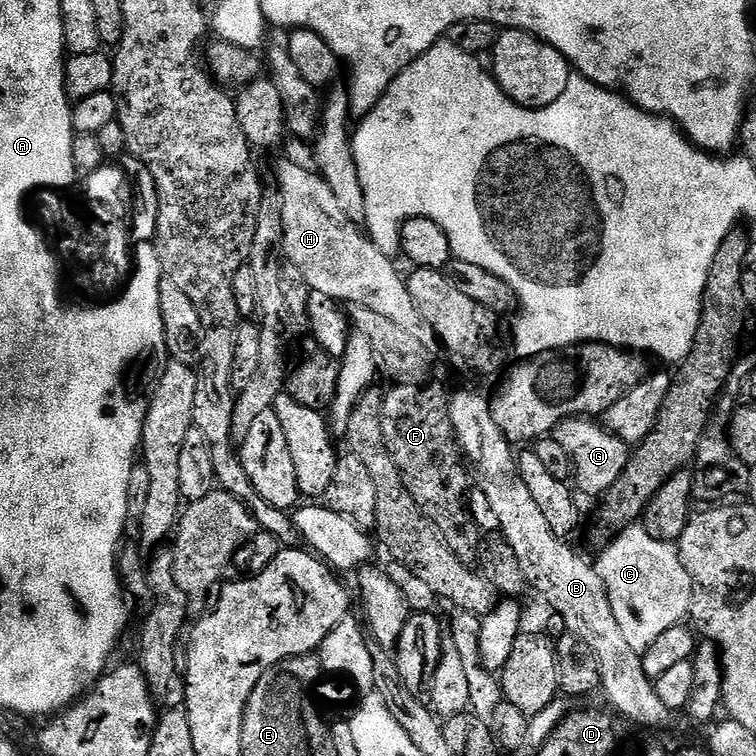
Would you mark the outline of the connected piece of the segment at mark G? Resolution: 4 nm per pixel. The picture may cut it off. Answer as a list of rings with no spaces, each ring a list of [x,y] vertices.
[[[592,418],[564,420],[557,428],[552,429],[550,436],[565,448],[566,454],[570,454],[574,488],[581,497],[603,497],[610,490],[610,486],[614,486],[614,482],[622,478],[630,459],[630,446],[608,431],[603,423]]]

